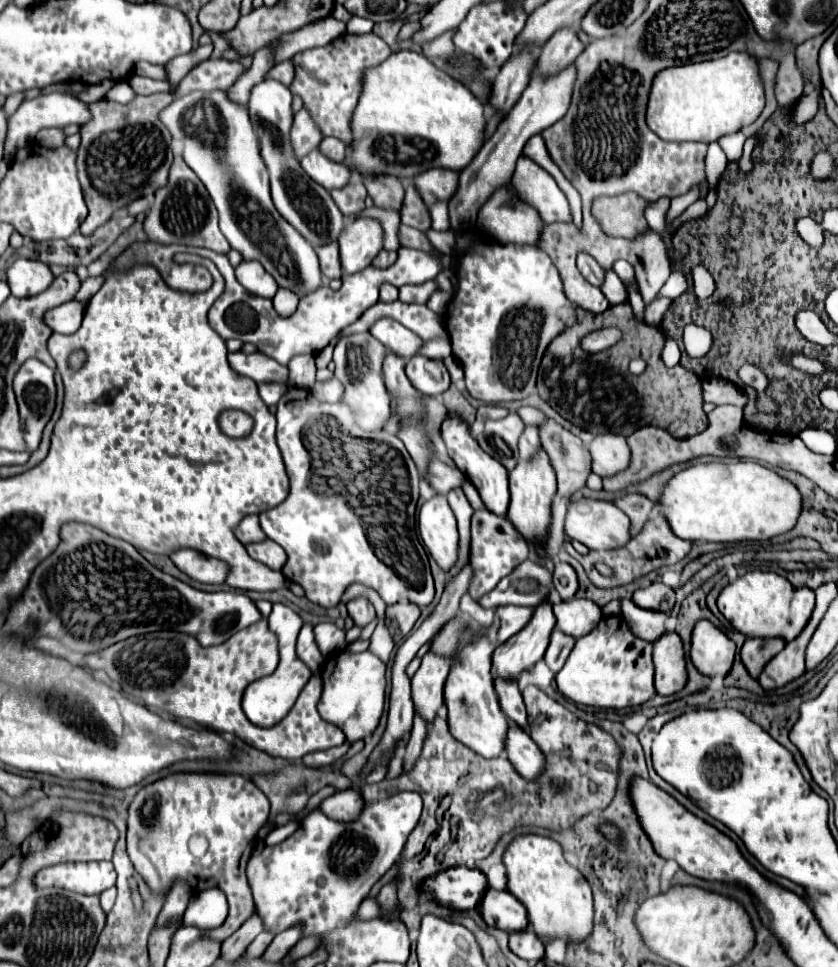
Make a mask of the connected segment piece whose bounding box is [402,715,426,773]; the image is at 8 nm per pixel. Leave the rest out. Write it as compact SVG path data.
M416 715L416 717L414 717L414 729L412 729L410 741L408 741L408 745L406 745L406 753L404 753L404 769L402 769L402 773L412 771L416 759L420 757L424 737L426 737L426 723Z

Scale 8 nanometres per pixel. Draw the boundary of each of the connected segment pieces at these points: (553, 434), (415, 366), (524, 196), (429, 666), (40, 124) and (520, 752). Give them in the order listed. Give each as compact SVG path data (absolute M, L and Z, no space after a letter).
M548 419L542 425L540 439L542 439L542 447L548 453L548 459L554 467L554 473L556 473L556 479L558 479L558 491L556 491L556 497L554 497L554 503L552 503L552 529L560 529L560 535L562 535L568 501L576 491L580 491L586 485L586 479L592 473L592 457L590 457L590 451L586 449L586 445L576 435L572 435L570 431L560 427L552 419Z
M416 355L408 359L406 363L406 375L410 383L422 393L422 395L440 395L450 385L450 375L440 359L428 359L422 355Z
M520 157L512 175L510 189L520 201L534 207L542 221L572 221L566 195L560 191L554 177L546 169L536 165L532 159Z
M428 653L422 657L422 665L412 677L412 701L414 711L426 721L432 723L438 715L438 709L442 703L442 691L444 681L448 677L448 669L454 659L444 659L434 653Z
M50 93L50 95L40 95L36 99L30 101L22 101L22 105L18 107L18 111L10 117L8 121L8 133L6 133L6 145L4 145L4 161L10 163L12 157L16 155L16 151L24 145L28 145L28 141L34 139L34 135L44 129L44 127L64 127L64 125L84 125L84 121L90 119L88 113L88 105L78 101L72 95L62 95L62 93Z
M512 725L506 733L504 745L508 759L520 775L524 775L526 779L534 779L538 773L542 773L544 755L540 755L538 745L528 737L528 733L524 733L522 727Z

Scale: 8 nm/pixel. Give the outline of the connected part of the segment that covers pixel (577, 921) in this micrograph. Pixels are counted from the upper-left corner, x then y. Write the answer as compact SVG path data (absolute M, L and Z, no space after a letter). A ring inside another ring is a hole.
M540 835L516 837L504 853L504 865L508 871L508 891L526 907L528 921L538 937L580 943L592 933L594 903L590 885L578 869L566 863L556 841Z

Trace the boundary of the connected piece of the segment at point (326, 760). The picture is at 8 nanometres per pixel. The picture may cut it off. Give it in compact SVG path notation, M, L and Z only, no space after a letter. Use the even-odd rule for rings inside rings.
M348 743L340 745L340 747L334 747L334 749L328 749L328 751L314 751L314 753L308 753L306 757L302 757L302 763L310 769L324 769L328 765L332 765L336 759L340 759L346 751L348 751Z

